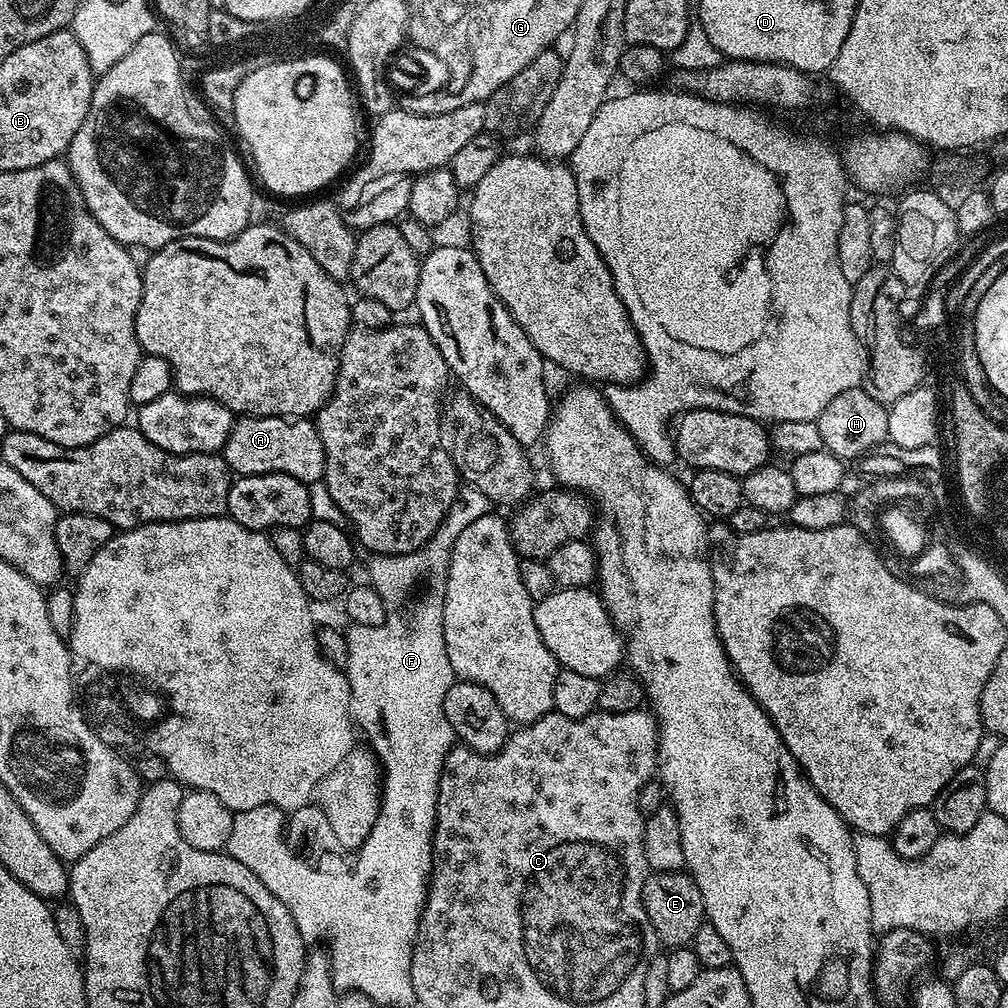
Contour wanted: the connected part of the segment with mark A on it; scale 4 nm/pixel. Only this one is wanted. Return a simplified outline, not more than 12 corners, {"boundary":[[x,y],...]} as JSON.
{"boundary":[[241,415],[222,455],[236,476],[324,479],[306,416]]}

